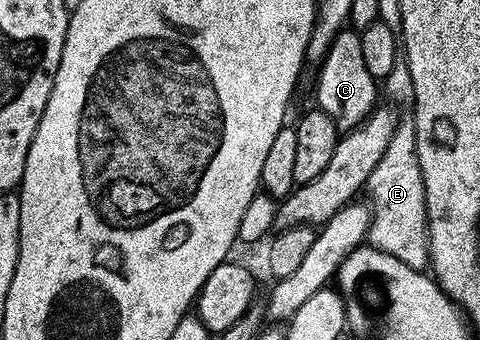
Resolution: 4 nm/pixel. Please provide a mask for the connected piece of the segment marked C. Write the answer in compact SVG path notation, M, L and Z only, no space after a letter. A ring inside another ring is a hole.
M345 29L337 34L331 49L324 57L324 62L319 64L318 71L320 80L316 83L316 99L320 103L317 104L319 110L325 111L335 120L337 128L359 128L377 110L378 83L362 61L362 45L355 30Z

